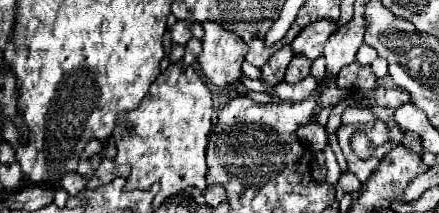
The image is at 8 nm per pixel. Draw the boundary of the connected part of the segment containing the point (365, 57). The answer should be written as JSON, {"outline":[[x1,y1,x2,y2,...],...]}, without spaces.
{"outline":[[365,43,359,47,356,54,356,61,359,62,359,64,371,64,375,58,377,58,377,52,375,49]]}

